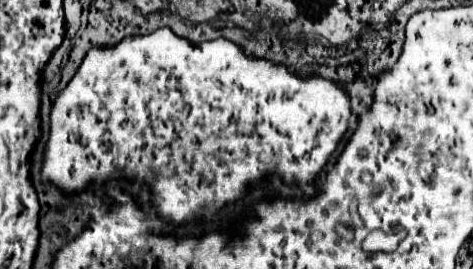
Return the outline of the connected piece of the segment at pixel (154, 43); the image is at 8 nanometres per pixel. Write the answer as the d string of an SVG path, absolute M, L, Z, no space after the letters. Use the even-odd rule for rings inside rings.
M165 27L165 29L153 31L151 35L129 37L129 39L123 39L115 47L95 47L95 49L91 49L87 53L87 57L83 59L83 63L81 63L79 71L75 73L75 77L69 81L69 85L59 93L57 101L53 103L53 109L51 109L51 133L49 133L49 143L47 143L47 151L45 151L45 159L43 159L43 171L41 173L43 173L43 179L47 179L49 183L59 185L67 193L73 193L77 189L87 187L93 181L105 179L105 169L109 169L109 165L105 165L105 163L115 163L115 165L119 163L119 171L117 173L127 173L129 177L137 177L137 175L153 177L153 191L155 191L155 201L157 201L157 209L159 209L157 213L163 215L163 217L167 217L167 213L169 213L173 223L183 223L185 219L189 219L191 213L203 213L203 209L215 211L215 209L223 207L229 201L244 197L248 193L248 188L251 184L260 183L262 172L266 172L266 167L273 167L279 173L287 173L285 177L291 183L297 183L297 185L313 183L315 175L325 167L327 159L337 149L341 137L345 135L347 123L349 123L349 115L351 115L349 95L343 91L343 87L339 83L327 81L327 79L323 79L319 75L313 75L309 79L301 79L301 77L295 77L293 73L289 73L285 69L285 65L273 65L267 59L255 59L255 57L243 55L241 47L237 47L235 43L231 43L227 39L213 39L213 41L207 41L207 43L191 43L191 41L187 41L183 37L177 37L171 29ZM125 147L135 147L135 151L141 151L141 155L137 155L141 159L129 159L131 155L127 155Z

